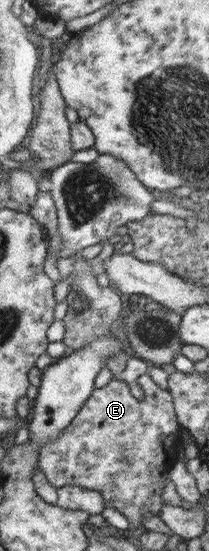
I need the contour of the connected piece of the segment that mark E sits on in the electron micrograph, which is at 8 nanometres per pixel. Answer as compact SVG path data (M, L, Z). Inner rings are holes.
M148 371L136 378L144 397L137 400L130 394L128 384L122 380L110 379L101 388L93 388L90 396L82 404L82 412L78 412L78 420L64 428L62 434L54 442L42 446L39 466L47 475L48 481L57 489L66 486L78 486L86 490L98 492L103 498L105 507L110 507L123 514L130 526L140 516L154 516L160 508L160 472L166 468L166 452L176 450L174 436L178 436L178 424L174 418L172 401L167 389L160 389L151 379Z

